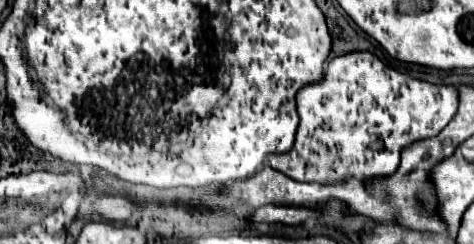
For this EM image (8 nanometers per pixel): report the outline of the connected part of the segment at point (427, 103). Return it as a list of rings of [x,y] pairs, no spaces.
[[[351,51],[329,61],[325,75],[317,83],[309,83],[297,93],[299,129],[291,151],[269,155],[269,165],[291,177],[293,181],[309,181],[321,185],[345,183],[345,179],[377,179],[377,175],[393,175],[401,161],[401,147],[409,143],[431,139],[445,129],[445,123],[457,113],[457,87],[433,85],[413,79],[389,65],[369,51]]]

